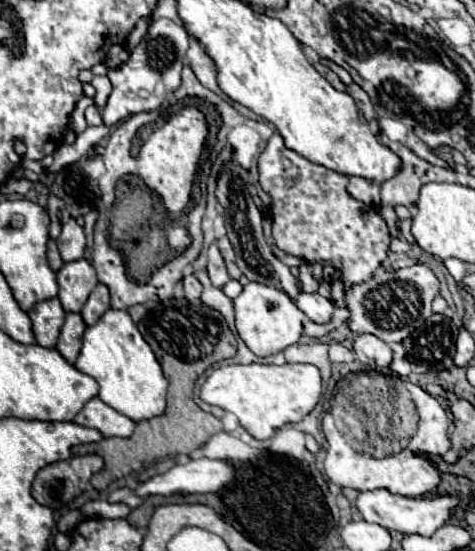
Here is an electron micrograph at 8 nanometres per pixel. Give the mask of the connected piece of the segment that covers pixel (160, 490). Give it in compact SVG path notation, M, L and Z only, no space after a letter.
M189 458L183 464L173 466L165 474L157 474L133 490L139 498L149 494L205 494L205 492L219 492L229 480L233 480L233 472L237 468L223 460L211 458Z

